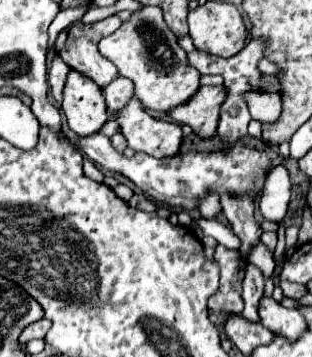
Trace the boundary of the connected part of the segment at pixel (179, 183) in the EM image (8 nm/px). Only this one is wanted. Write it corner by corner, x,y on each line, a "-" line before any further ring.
103,134
77,138
75,144
93,162
105,166
107,170
115,170
127,176
151,200
167,204
177,210
187,210
187,212
193,212
199,206
199,200
203,200
203,196
211,192
217,192
217,196
223,196
223,194
261,196
267,174
271,170
271,160
269,160
267,150
255,148
249,144
233,144
227,150
217,148
211,152
187,150
187,152
177,152
175,156
161,158
161,160
147,154
135,154
133,158
125,158
123,154
111,148
109,138

